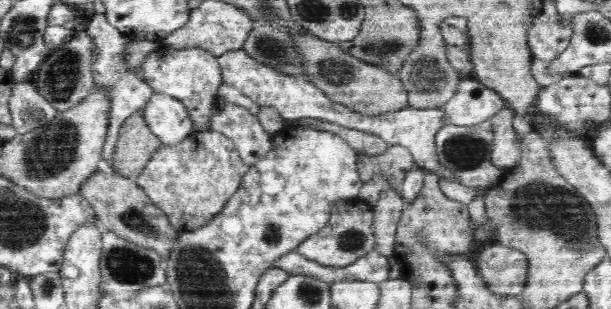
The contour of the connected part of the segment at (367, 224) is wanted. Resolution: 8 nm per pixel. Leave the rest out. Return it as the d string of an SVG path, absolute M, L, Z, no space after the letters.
M359 198L347 199L332 207L327 225L307 237L296 251L327 267L345 267L355 263L357 259L375 250L375 234L373 234L373 208Z

